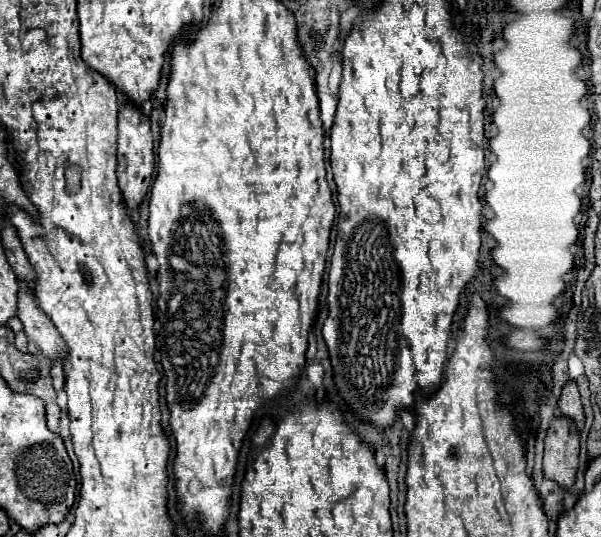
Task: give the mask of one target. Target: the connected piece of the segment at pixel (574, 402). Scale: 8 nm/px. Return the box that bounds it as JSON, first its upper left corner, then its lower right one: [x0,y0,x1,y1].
[558,380,584,426]

